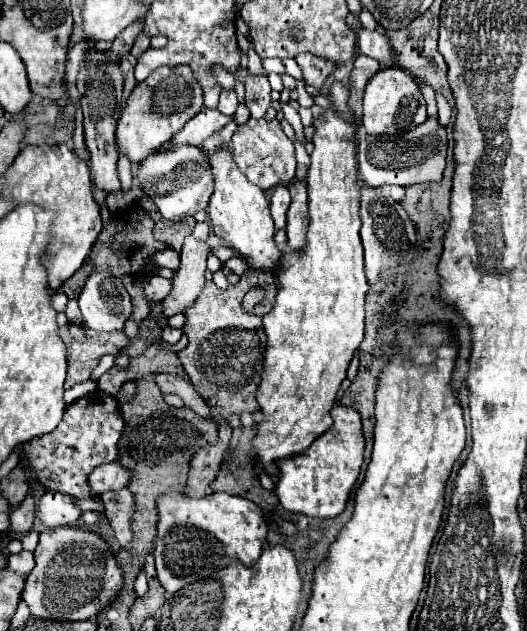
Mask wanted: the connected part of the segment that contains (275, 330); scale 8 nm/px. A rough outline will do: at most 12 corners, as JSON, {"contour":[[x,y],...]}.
{"contour":[[314,118],[306,246],[282,254],[252,454],[332,424],[364,340],[358,122]]}

